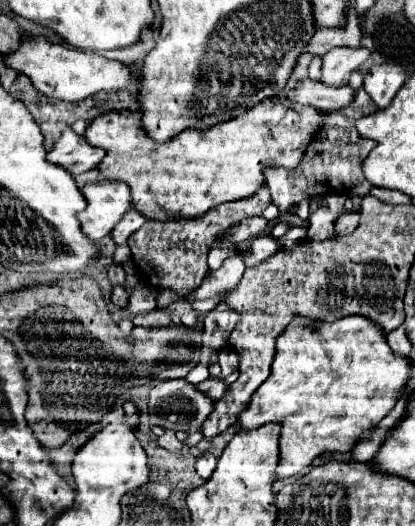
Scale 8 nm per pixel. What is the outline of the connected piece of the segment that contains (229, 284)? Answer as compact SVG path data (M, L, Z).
M233 253L223 261L223 265L217 271L211 271L199 289L195 289L195 299L207 299L213 295L225 297L229 291L235 289L235 285L241 281L241 275L245 271L243 253Z

